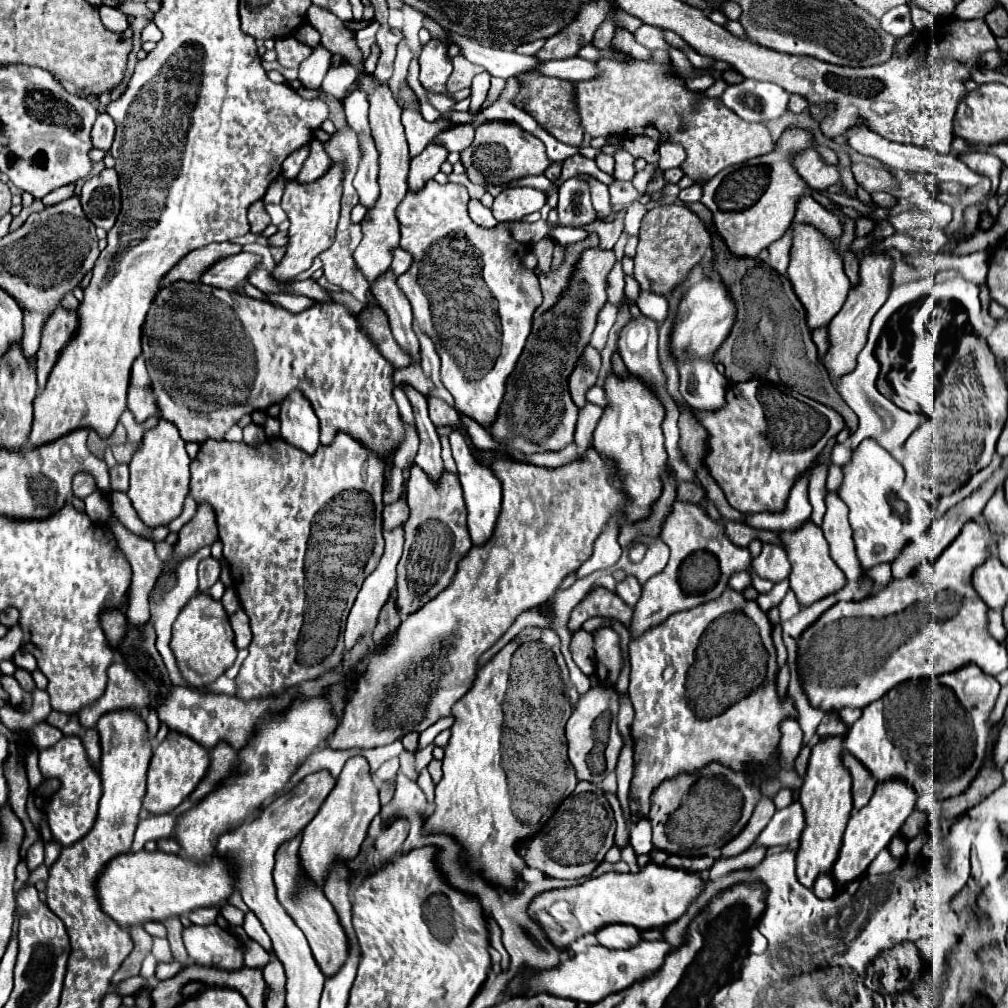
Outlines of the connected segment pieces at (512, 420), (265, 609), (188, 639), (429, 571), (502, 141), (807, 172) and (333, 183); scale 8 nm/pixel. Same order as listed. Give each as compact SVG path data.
M601 249L583 251L567 293L551 311L533 321L533 331L527 339L523 355L507 379L507 393L501 403L499 417L487 429L489 435L501 445L509 445L511 449L531 455L561 451L573 443L579 409L569 397L567 379L577 363L577 357L589 343L597 323L597 313L607 303L607 275L615 261L615 255L603 255Z
M337 433L335 441L329 447L319 447L315 455L307 455L301 449L285 443L283 439L269 439L257 447L241 443L229 443L229 441L215 441L209 439L201 443L199 455L191 461L191 495L197 503L211 503L215 513L217 513L217 525L219 525L219 539L223 543L223 557L229 563L231 575L233 575L233 585L237 591L237 597L241 601L243 611L247 613L251 621L251 631L253 631L253 641L249 645L249 655L237 675L237 685L239 685L239 697L243 699L257 699L257 697L269 697L275 693L285 691L287 687L299 685L303 681L315 679L335 667L341 665L343 661L343 629L345 621L349 615L349 609L353 607L353 601L363 585L363 581L377 569L379 559L383 555L383 535L381 535L381 525L383 525L383 469L385 463L381 457L365 449L361 443L351 439L347 433Z
M197 593L187 601L173 625L171 649L181 671L181 677L193 689L207 689L217 677L221 677L237 659L237 647L233 643L233 629L221 601L213 601L207 593Z
M415 465L407 483L407 501L411 517L405 523L405 549L397 565L395 589L395 603L401 615L415 613L421 605L437 597L437 593L453 581L457 561L461 561L461 557L465 557L465 553L473 547L467 533L467 509L457 475L445 471L439 483L431 483L429 477Z
M489 121L475 129L473 143L461 151L459 159L465 167L465 175L471 183L489 187L489 185L503 185L507 187L511 181L523 179L527 175L543 175L545 169L551 165L551 159L545 153L545 145L531 133L523 131L519 125L503 123L503 121Z
M805 149L805 153L797 157L797 173L801 173L801 177L805 177L805 183L815 191L825 191L839 179L837 167L825 165L815 149Z
M333 165L321 179L313 183L297 183L295 179L285 181L283 191L283 209L291 221L289 227L289 245L285 257L269 273L279 283L293 283L295 277L307 271L313 265L313 259L333 245L333 237L339 221L339 201L341 201L341 165Z

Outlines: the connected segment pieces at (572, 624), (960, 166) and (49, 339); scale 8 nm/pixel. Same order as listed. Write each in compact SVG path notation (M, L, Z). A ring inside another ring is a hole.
M595 589L571 611L571 617L567 623L569 633L575 633L577 629L581 629L581 625L593 615L617 619L619 623L623 623L629 629L631 619L633 619L633 609L629 605L625 605L615 593L609 593L605 589Z
M851 127L851 129L845 129L843 133L847 137L847 145L853 147L857 153L861 155L869 155L869 157L875 157L879 159L883 165L891 167L891 169L903 169L903 171L927 171L927 173L933 173L937 175L941 181L961 181L969 187L977 185L981 181L981 175L971 171L961 159L957 159L955 155L941 155L941 153L935 153L931 149L921 149L921 147L915 147L915 145L905 145L905 143L895 143L895 141L887 141L883 139L881 135L869 131L869 129L861 129L861 127Z
M57 307L43 325L41 347L37 353L37 387L43 389L47 377L59 357L59 353L67 347L71 337L79 327L79 317L75 311L67 311Z

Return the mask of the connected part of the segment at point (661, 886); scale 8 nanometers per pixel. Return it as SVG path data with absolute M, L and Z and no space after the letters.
M649 863L639 873L605 873L575 887L547 891L531 901L529 915L559 949L567 949L577 937L611 923L627 923L639 931L663 929L687 913L687 907L701 895L703 885L703 879L695 873Z

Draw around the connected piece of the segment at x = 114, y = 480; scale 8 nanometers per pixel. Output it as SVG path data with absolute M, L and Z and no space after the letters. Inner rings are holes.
M117 465L111 469L111 487L113 491L127 491L129 489L129 467Z

